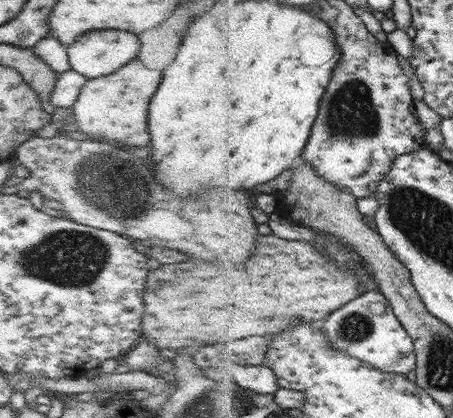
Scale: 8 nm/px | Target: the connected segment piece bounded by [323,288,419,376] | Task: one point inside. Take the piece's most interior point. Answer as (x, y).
(369, 328)

